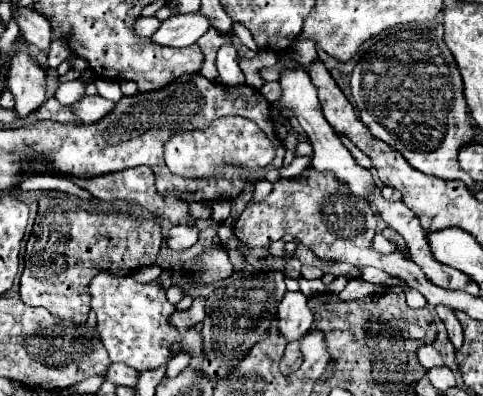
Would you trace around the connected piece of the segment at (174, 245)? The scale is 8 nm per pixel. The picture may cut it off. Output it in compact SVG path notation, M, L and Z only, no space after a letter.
M173 226L167 234L167 248L171 250L185 250L193 246L199 238L199 230L191 226Z

